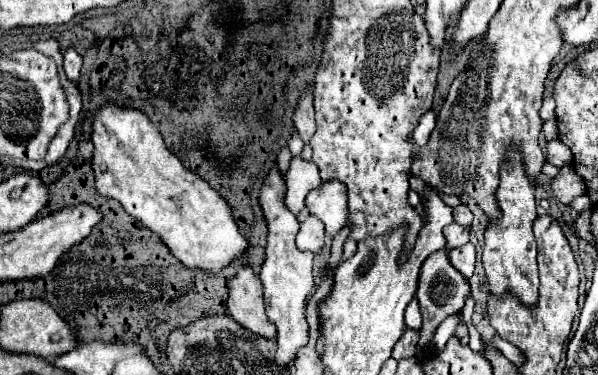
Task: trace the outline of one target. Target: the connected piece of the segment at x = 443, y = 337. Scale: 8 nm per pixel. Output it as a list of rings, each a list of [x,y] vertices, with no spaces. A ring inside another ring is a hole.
[[[458,312],[456,316],[448,316],[448,320],[444,320],[444,324],[440,324],[440,328],[436,330],[434,338],[432,338],[432,348],[434,350],[440,350],[444,348],[444,344],[448,342],[448,338],[454,334],[456,326],[462,322],[462,314]]]

